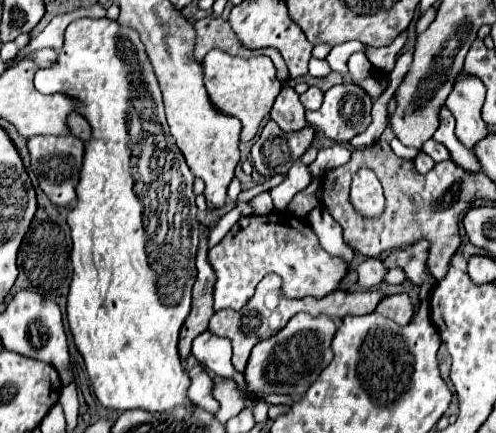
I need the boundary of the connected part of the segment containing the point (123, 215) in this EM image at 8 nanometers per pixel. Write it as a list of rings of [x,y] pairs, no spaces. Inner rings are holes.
[[[81,18],[71,22],[65,30],[65,42],[57,62],[35,74],[35,88],[41,94],[75,98],[79,102],[77,114],[91,126],[91,140],[85,142],[83,166],[75,186],[77,204],[67,214],[73,238],[73,278],[67,294],[67,320],[73,342],[91,378],[93,392],[105,408],[119,412],[133,408],[165,412],[181,404],[193,408],[185,400],[189,376],[181,366],[177,340],[191,306],[195,256],[199,248],[199,222],[193,194],[195,176],[169,132],[159,84],[137,30],[125,28],[109,18]],[[159,126],[161,138],[155,138]],[[149,172],[153,174],[153,182],[145,180]]]

